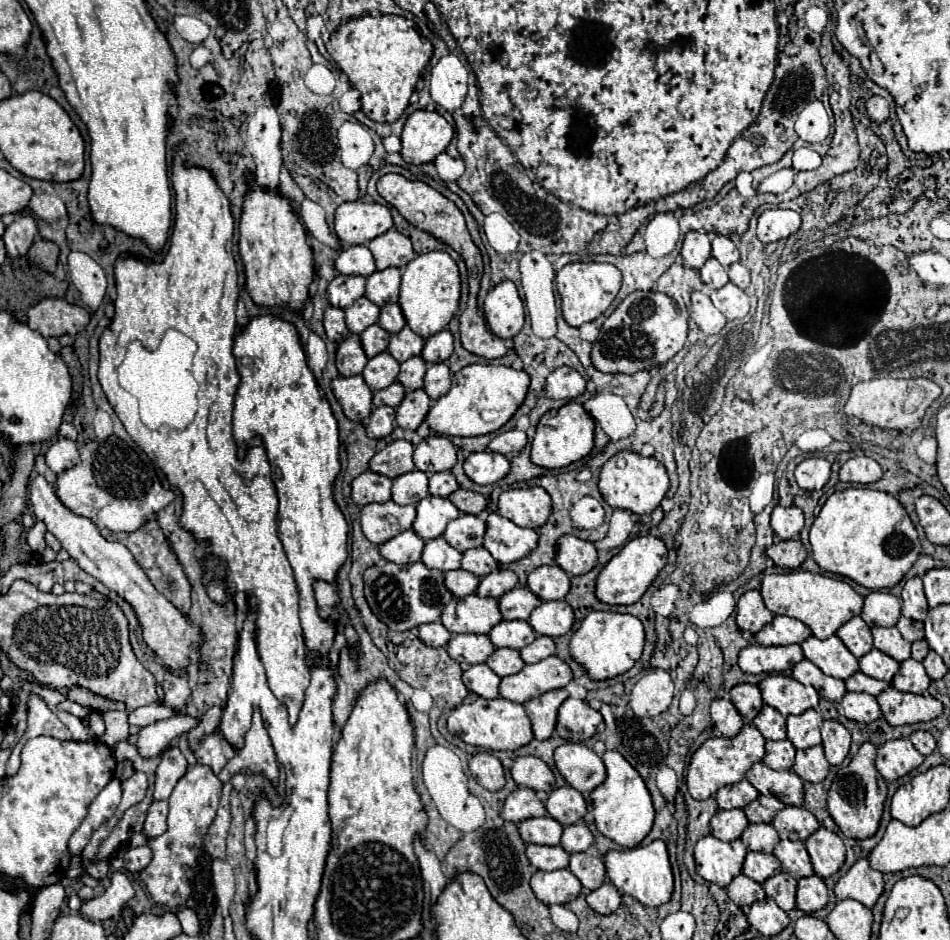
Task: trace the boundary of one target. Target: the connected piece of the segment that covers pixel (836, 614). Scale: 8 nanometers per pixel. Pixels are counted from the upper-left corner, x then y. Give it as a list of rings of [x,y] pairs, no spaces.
[[[790,569],[784,573],[762,575],[760,595],[768,611],[772,611],[774,615],[788,615],[802,621],[818,639],[832,637],[846,621],[860,615],[860,609],[864,605],[864,599],[846,581],[816,575],[804,569]]]

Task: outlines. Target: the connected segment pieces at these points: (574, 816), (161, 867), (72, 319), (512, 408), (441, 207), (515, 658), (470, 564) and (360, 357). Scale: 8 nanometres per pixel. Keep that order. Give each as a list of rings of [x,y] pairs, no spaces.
[[[564,785],[560,789],[554,789],[548,795],[546,811],[558,823],[572,825],[572,823],[578,823],[586,815],[586,801],[580,791],[572,789],[570,785]]]
[[[200,763],[190,765],[186,775],[174,787],[168,799],[170,803],[168,831],[148,841],[148,847],[152,849],[154,857],[150,865],[140,873],[140,879],[144,881],[146,889],[150,891],[156,903],[178,907],[190,897],[190,879],[194,877],[196,857],[202,849],[202,837],[208,825],[212,823],[212,819],[216,817],[220,791],[222,791],[222,781],[218,779],[218,775],[210,767],[204,767]]]
[[[42,299],[28,309],[28,327],[40,335],[60,337],[64,333],[74,335],[82,331],[90,321],[90,313],[84,307],[72,305],[66,299]]]
[[[474,363],[452,375],[452,387],[442,395],[428,411],[426,423],[432,433],[450,437],[474,437],[498,431],[522,405],[530,379],[524,371],[516,371],[504,365],[482,365]]]
[[[390,173],[390,175],[384,175],[378,179],[378,193],[390,205],[394,205],[398,209],[398,213],[414,227],[428,231],[428,235],[432,235],[434,239],[438,239],[438,235],[442,235],[442,239],[440,239],[442,243],[446,243],[444,235],[470,235],[460,209],[450,199],[446,199],[444,195],[440,195],[436,189],[432,189],[430,185],[426,185],[422,181],[408,181],[402,175]]]
[[[496,649],[496,651],[488,657],[486,665],[488,665],[492,671],[496,671],[496,675],[506,677],[506,675],[518,673],[518,671],[524,667],[524,661],[520,659],[520,653],[514,651],[514,649]]]
[[[484,547],[464,551],[464,557],[462,557],[464,571],[472,571],[476,577],[484,577],[490,571],[494,571],[496,567],[498,567],[498,563],[492,559],[492,555]]]
[[[350,335],[340,343],[336,351],[336,369],[342,377],[360,375],[366,363],[368,363],[368,357],[360,345],[358,335]]]

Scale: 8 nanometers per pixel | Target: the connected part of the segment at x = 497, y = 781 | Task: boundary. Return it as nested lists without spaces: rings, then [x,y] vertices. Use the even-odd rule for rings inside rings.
[[[476,753],[470,759],[470,773],[488,791],[500,791],[506,783],[502,763],[490,753]]]

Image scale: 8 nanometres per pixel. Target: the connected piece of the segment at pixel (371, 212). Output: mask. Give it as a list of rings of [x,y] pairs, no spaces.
[[[342,203],[336,209],[336,223],[334,231],[338,239],[346,241],[348,245],[366,245],[374,237],[392,229],[392,215],[390,209],[378,203]]]

